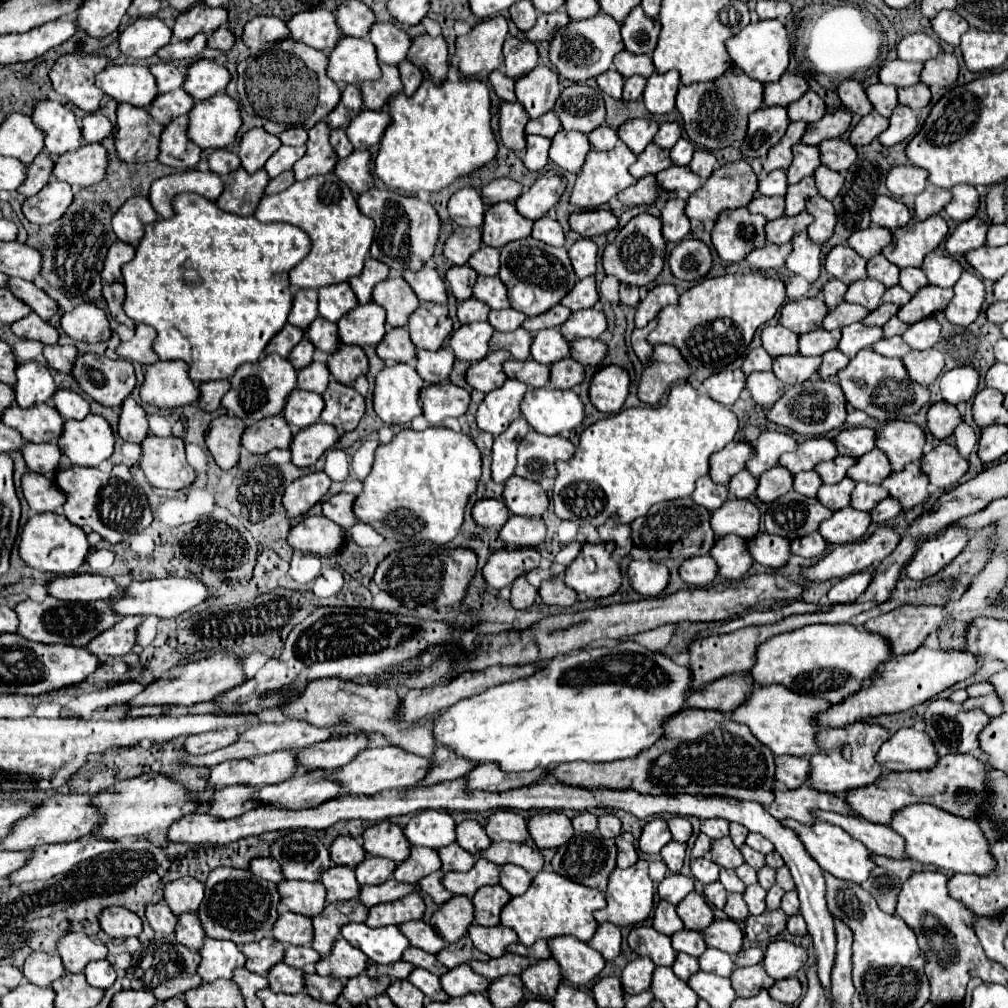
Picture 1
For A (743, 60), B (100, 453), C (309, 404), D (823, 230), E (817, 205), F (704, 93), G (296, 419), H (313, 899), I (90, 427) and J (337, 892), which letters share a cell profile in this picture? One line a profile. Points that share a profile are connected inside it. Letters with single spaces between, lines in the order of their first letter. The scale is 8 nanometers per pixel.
A
B I
C G
D E
F
H
J

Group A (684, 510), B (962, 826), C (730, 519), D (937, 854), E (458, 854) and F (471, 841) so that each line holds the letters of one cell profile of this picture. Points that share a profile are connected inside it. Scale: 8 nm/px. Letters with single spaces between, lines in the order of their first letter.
A
B D
C
E
F

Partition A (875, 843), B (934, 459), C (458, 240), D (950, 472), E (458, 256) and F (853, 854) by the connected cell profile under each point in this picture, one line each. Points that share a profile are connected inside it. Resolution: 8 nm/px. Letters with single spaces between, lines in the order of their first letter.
A
B D
C E
F

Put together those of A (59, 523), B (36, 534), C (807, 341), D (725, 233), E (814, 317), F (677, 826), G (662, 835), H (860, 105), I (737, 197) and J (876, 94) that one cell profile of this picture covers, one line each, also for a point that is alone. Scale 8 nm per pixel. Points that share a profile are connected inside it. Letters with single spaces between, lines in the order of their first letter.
A B
C
D
E
F
G
H
I
J

